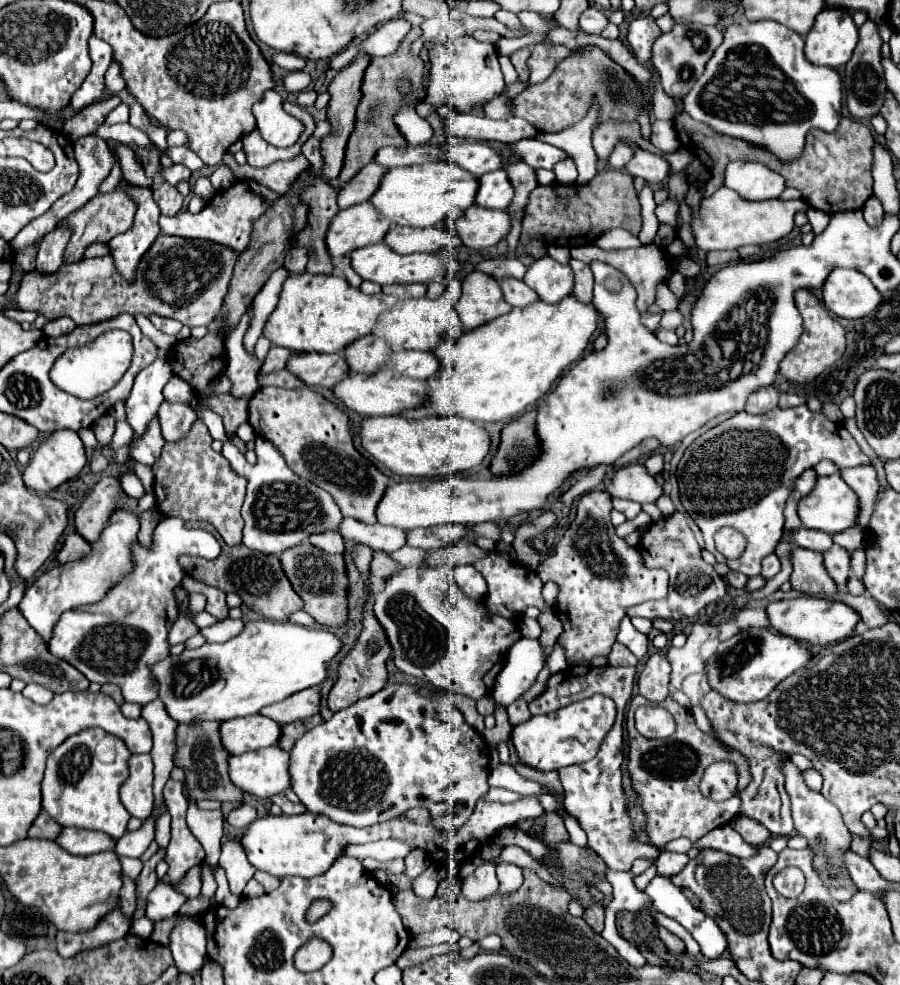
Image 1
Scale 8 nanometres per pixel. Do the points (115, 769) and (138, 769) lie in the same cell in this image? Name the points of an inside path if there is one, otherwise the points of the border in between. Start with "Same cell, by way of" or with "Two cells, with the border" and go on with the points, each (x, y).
Two cells, with the border (132, 754), (128, 762), (129, 778), (120, 788), (121, 803), (123, 803), (125, 809), (132, 816)

